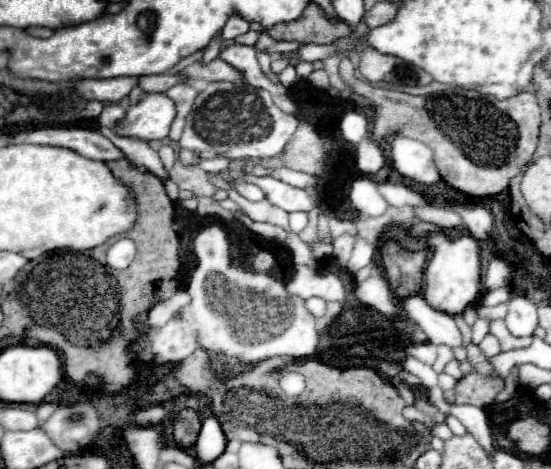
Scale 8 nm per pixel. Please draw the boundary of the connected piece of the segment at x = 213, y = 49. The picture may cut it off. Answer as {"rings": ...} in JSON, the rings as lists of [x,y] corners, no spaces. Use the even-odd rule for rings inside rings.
{"rings":[[[215,36],[213,38],[213,42],[205,48],[205,52],[203,52],[203,58],[201,58],[201,62],[203,64],[207,64],[207,62],[211,62],[211,60],[215,60],[217,56],[219,56],[219,46],[221,46],[221,42],[219,42],[219,38]]]}

